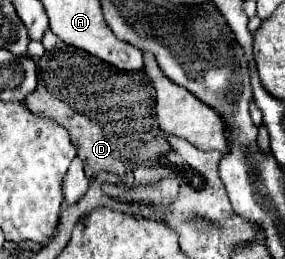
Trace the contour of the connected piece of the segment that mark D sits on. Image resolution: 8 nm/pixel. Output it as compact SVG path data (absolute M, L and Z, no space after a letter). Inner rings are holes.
M59 45L53 51L39 57L37 67L39 67L39 85L25 99L25 105L31 113L43 115L51 123L63 125L69 131L71 143L75 145L77 157L83 161L89 179L97 177L101 171L125 177L139 165L151 167L161 163L161 159L167 153L171 153L171 145L167 145L165 133L161 131L155 117L155 87L151 85L151 79L147 77L145 69L123 73L113 65L107 65L105 61L99 61L97 57L69 45Z

